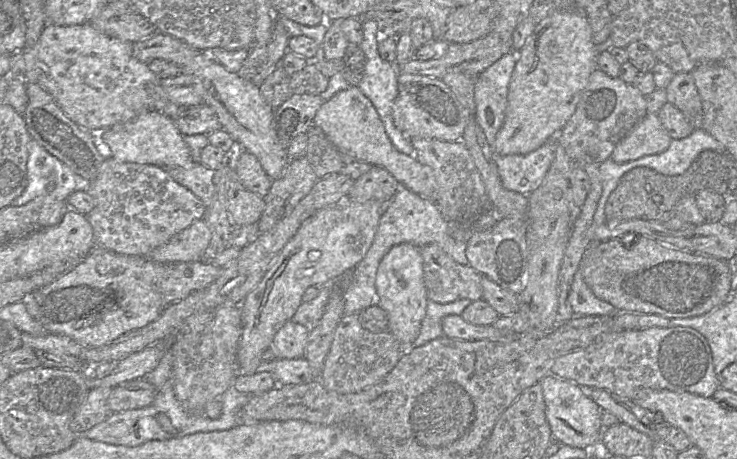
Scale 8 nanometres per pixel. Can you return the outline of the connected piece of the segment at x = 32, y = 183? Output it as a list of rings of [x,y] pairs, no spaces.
[[[33,139],[28,143],[27,186],[13,202],[21,206],[40,196],[66,201],[76,191],[89,191],[91,182],[74,173]]]

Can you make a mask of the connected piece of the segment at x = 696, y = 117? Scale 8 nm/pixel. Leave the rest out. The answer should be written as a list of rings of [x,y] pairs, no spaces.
[[[676,73],[665,88],[667,102],[677,107],[695,129],[701,129],[703,108],[691,73]]]

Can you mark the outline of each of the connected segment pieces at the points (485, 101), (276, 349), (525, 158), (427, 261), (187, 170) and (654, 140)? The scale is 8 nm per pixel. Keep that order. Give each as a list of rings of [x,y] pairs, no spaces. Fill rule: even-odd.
[[[511,50],[475,77],[474,118],[491,147],[504,122],[508,85],[517,62],[517,54],[518,51]]]
[[[288,320],[277,331],[270,347],[272,357],[276,359],[296,359],[304,356],[308,329],[292,320]]]
[[[555,140],[527,154],[501,155],[493,152],[502,185],[529,196],[543,181],[553,159]]]
[[[426,244],[418,248],[429,300],[445,304],[460,299],[482,299],[481,273],[470,265],[456,263],[436,244]]]
[[[193,161],[187,167],[164,168],[182,186],[189,189],[207,207],[213,199],[215,193],[214,176],[212,170],[199,161]]]
[[[647,113],[616,144],[610,158],[616,163],[625,163],[643,156],[659,154],[669,147],[671,140],[658,114]]]

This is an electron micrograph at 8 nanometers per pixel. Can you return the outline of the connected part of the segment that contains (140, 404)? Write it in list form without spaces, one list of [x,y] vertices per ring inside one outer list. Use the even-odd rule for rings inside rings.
[[[135,379],[112,388],[108,398],[111,412],[140,409],[152,404],[156,387],[146,379]]]

